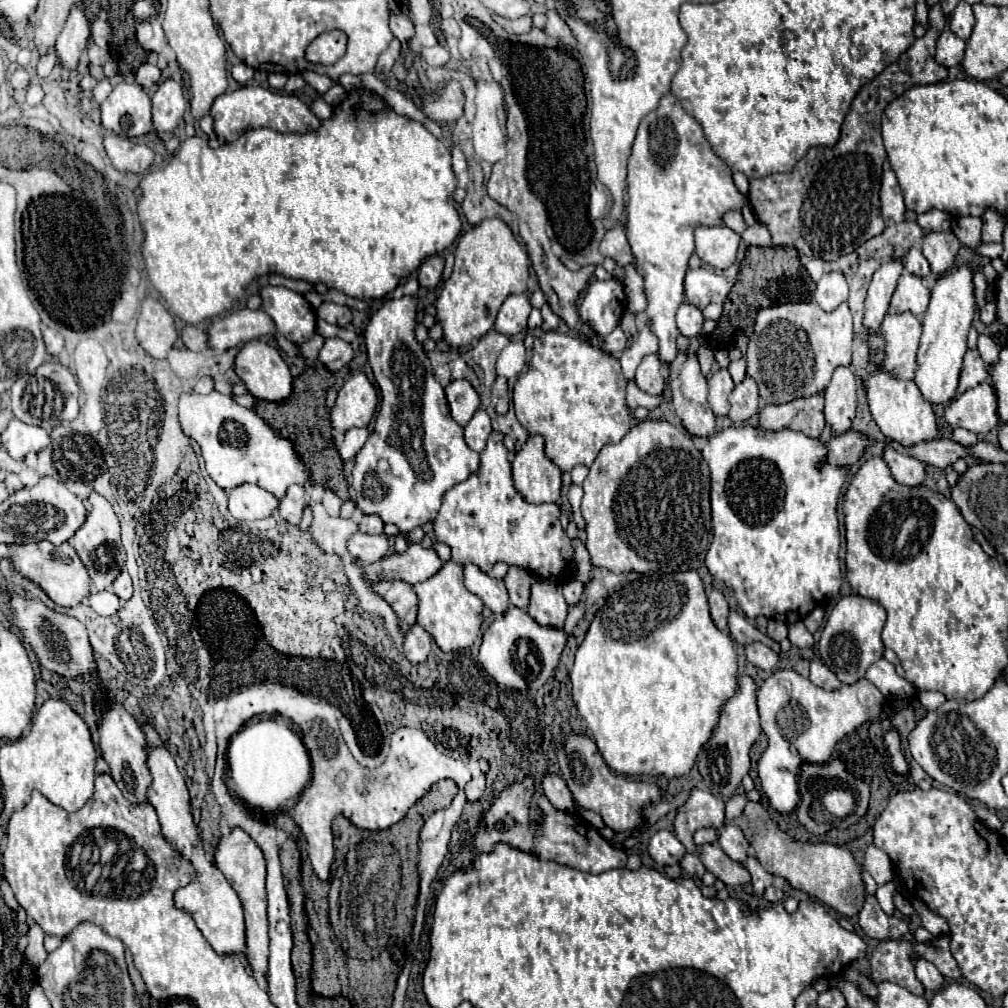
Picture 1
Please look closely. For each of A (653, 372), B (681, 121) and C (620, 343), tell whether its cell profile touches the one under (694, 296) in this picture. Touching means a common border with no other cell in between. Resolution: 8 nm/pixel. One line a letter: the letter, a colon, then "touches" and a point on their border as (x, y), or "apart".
A: apart
B: touches (683, 285)
C: apart

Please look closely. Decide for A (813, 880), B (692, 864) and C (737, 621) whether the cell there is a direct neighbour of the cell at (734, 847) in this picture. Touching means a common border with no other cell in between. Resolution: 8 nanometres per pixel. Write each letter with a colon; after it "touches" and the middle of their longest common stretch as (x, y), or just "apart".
A: touches (743, 833)
B: apart
C: apart

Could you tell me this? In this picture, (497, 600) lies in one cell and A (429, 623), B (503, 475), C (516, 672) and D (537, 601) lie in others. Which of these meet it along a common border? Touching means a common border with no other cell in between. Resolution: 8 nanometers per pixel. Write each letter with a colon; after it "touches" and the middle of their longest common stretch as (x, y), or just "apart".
A: touches (470, 590)
B: touches (477, 566)
C: touches (502, 613)
D: apart

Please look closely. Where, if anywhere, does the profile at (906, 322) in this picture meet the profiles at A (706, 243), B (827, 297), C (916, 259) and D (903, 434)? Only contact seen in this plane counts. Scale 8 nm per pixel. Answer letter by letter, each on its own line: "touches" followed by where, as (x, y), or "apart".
A: apart
B: apart
C: apart
D: touches (895, 375)

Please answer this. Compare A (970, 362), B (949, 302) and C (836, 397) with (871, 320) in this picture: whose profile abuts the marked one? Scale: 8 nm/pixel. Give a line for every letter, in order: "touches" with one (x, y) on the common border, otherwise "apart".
A: apart
B: apart
C: apart

